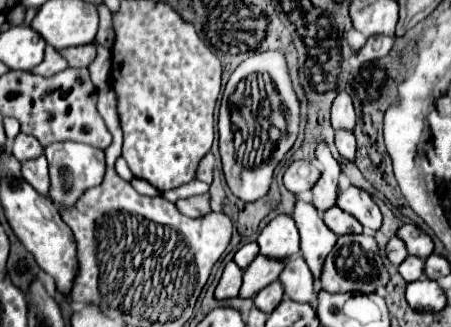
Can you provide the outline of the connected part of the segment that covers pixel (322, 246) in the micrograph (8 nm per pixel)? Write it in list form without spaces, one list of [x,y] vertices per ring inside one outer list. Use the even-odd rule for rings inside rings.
[[[297,201],[293,219],[301,235],[301,255],[307,261],[313,277],[319,281],[321,265],[337,243],[337,235],[323,223],[319,211],[305,201]]]

